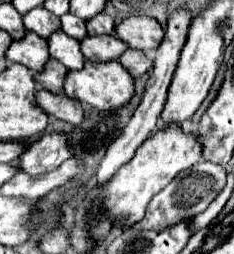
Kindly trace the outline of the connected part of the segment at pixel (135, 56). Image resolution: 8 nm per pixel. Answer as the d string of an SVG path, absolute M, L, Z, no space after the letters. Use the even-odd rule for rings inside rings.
M128 48L128 50L122 54L120 64L122 64L132 76L142 76L142 74L146 74L148 70L152 70L152 58L148 60L148 56L146 56L142 50L132 50L132 48Z

